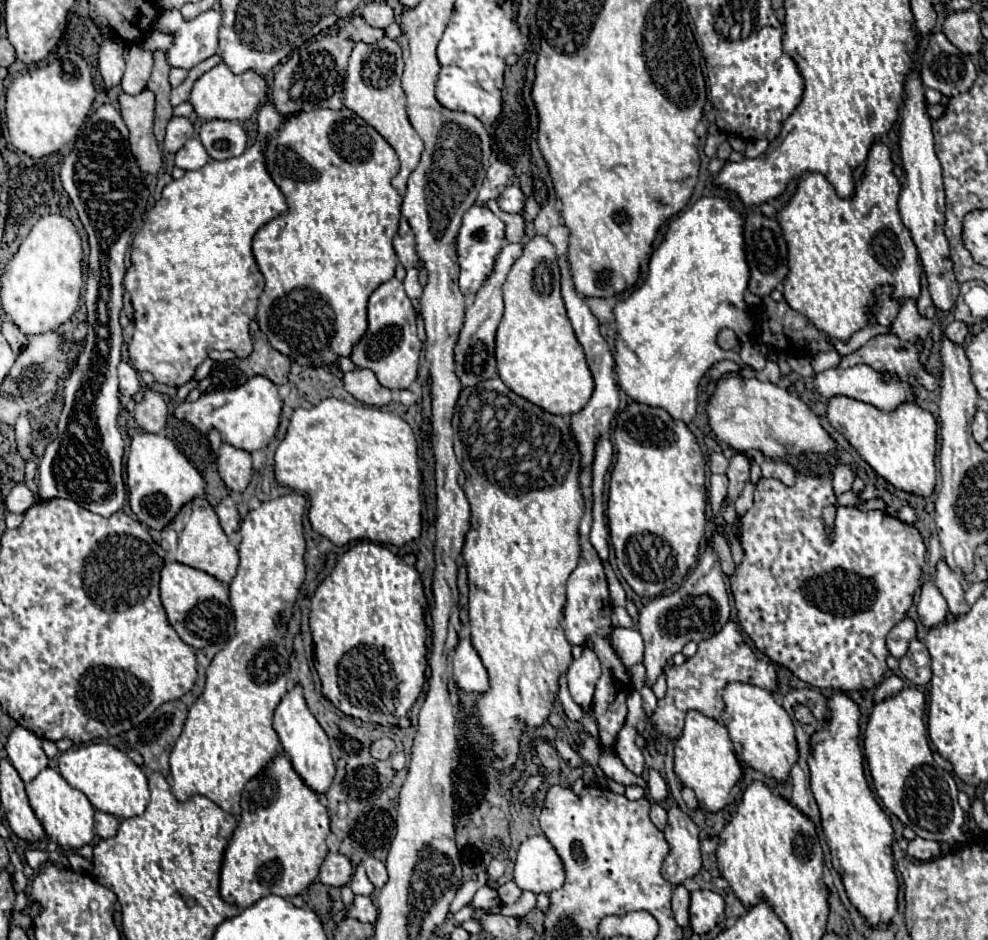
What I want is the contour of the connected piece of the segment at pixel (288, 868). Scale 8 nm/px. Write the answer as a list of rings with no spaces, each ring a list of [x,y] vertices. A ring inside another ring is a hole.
[[[285,755],[275,757],[263,773],[251,779],[241,793],[241,819],[225,849],[221,865],[221,899],[235,907],[249,907],[253,901],[265,897],[265,893],[277,893],[279,897],[301,895],[315,879],[321,869],[321,861],[327,857],[327,835],[329,835],[329,815],[321,799],[299,779],[293,771],[291,761]]]

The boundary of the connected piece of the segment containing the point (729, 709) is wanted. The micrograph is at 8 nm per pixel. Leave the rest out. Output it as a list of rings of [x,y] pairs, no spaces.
[[[729,683],[723,689],[723,701],[725,713],[731,717],[727,729],[737,757],[765,775],[779,781],[787,779],[791,765],[797,761],[797,741],[789,713],[773,699],[769,691],[749,683]]]

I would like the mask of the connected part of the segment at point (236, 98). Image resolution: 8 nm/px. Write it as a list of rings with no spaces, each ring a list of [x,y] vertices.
[[[219,63],[211,71],[207,71],[199,81],[195,81],[191,95],[187,99],[189,105],[193,105],[199,119],[223,119],[223,121],[247,121],[257,105],[261,103],[261,97],[265,95],[267,85],[261,75],[249,71],[243,75],[233,75],[229,67]]]

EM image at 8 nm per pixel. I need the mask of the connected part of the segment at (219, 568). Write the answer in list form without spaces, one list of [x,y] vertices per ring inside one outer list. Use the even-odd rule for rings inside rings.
[[[187,503],[179,511],[179,515],[161,531],[161,539],[163,539],[161,547],[169,553],[169,557],[173,561],[179,561],[193,569],[209,573],[217,581],[229,585],[229,581],[235,577],[235,571],[239,565],[237,549],[229,543],[217,517],[189,517],[189,513],[193,513],[193,505]]]

